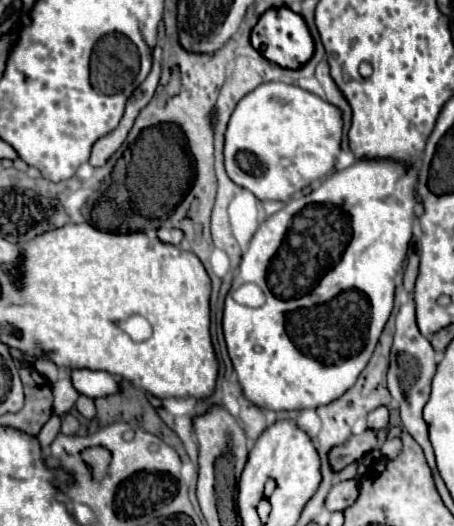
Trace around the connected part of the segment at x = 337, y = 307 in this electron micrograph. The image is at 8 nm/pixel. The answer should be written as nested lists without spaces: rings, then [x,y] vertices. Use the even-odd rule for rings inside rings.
[[[358,159],[352,167],[346,167],[342,171],[332,173],[326,181],[320,183],[314,191],[308,195],[302,195],[298,199],[292,199],[286,203],[278,213],[270,215],[254,233],[248,249],[242,255],[242,263],[238,267],[238,273],[232,281],[232,289],[240,287],[242,283],[258,283],[262,285],[262,291],[266,295],[266,303],[258,309],[238,305],[232,295],[226,297],[226,307],[224,307],[224,337],[228,345],[228,353],[232,359],[232,365],[238,373],[242,391],[248,401],[258,403],[260,407],[268,407],[274,411],[292,411],[292,409],[316,409],[320,405],[328,405],[334,399],[338,399],[344,391],[348,391],[354,381],[358,379],[360,371],[366,367],[368,359],[372,357],[372,351],[378,343],[378,337],[392,313],[392,301],[394,301],[394,277],[398,269],[402,267],[402,261],[406,257],[410,239],[412,239],[412,219],[414,219],[414,207],[416,207],[416,179],[418,179],[418,169],[408,167],[402,161],[396,159]]]

